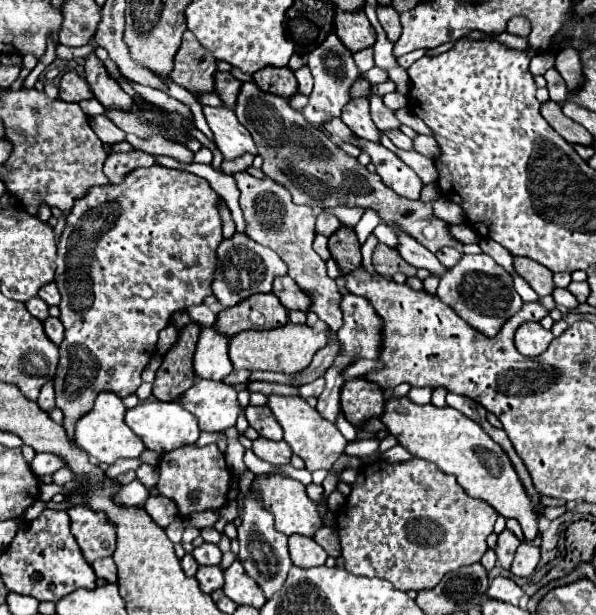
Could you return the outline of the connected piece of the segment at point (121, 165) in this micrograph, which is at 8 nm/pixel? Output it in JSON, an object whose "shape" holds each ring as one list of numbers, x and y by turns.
{"shape":[[129,151,129,153,109,153,103,173,111,183,119,183,135,167,151,167,155,165,155,157,145,151]]}

